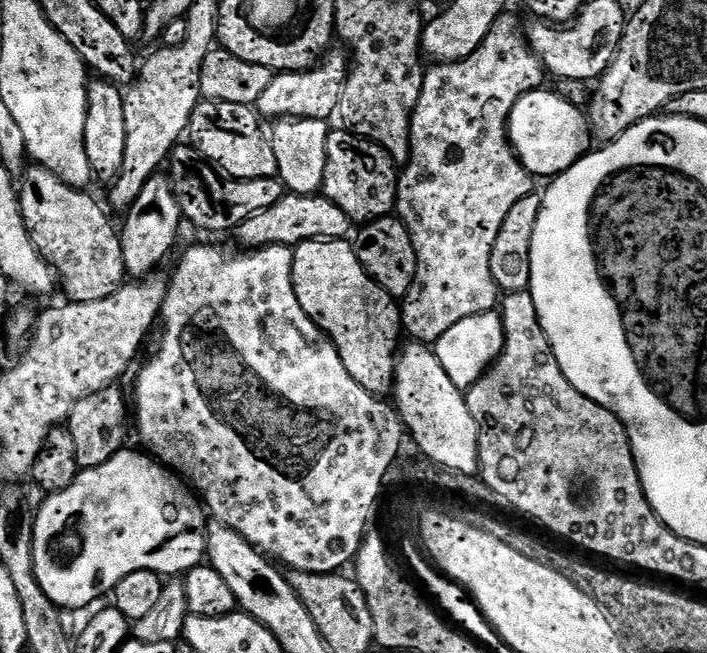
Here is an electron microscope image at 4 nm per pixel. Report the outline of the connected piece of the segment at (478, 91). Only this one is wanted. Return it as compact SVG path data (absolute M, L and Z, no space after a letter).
M511 14L497 18L490 34L486 34L482 46L478 46L478 50L474 50L474 54L470 54L470 58L455 60L449 64L436 62L425 71L422 94L418 98L418 106L414 106L412 125L410 126L410 154L402 166L396 185L396 212L410 234L410 242L414 242L414 254L416 255L414 282L408 293L402 297L400 310L403 331L407 335L409 332L413 341L431 345L438 338L442 338L442 334L446 334L446 330L450 330L450 326L458 326L458 322L462 322L462 318L474 318L483 312L491 312L497 307L502 293L494 282L494 274L490 274L490 250L494 250L494 241L498 238L498 230L502 230L502 221L505 220L506 214L510 214L514 202L519 202L521 198L531 196L534 192L534 188L532 188L534 178L528 173L526 166L522 166L522 162L512 148L512 141L508 139L508 119L518 98L531 92L541 91L545 87L544 79L546 79L546 73L543 62L534 55L531 46L528 45L525 29L523 27L520 29L519 18L511 16Z

